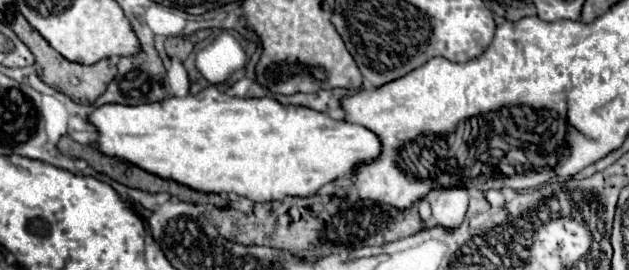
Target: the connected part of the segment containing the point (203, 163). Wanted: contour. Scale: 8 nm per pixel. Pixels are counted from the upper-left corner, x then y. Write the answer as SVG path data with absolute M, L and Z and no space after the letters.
M214 85L198 95L170 97L156 103L118 105L106 103L88 115L96 127L96 149L108 157L132 163L152 175L176 181L202 193L236 193L252 201L274 201L286 195L310 197L322 185L350 179L358 163L378 157L378 137L362 125L330 119L306 107L284 107L274 99L236 99L220 93Z

